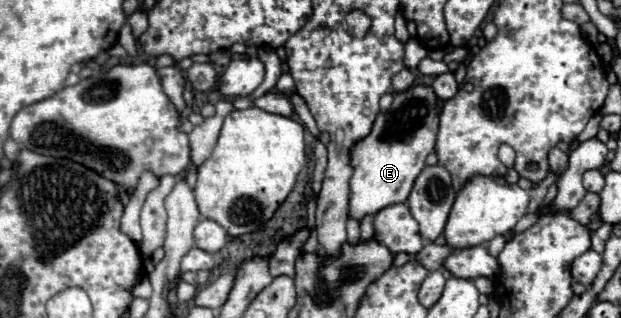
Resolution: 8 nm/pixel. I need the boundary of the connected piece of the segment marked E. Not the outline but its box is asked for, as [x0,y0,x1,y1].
[350,84,442,222]

